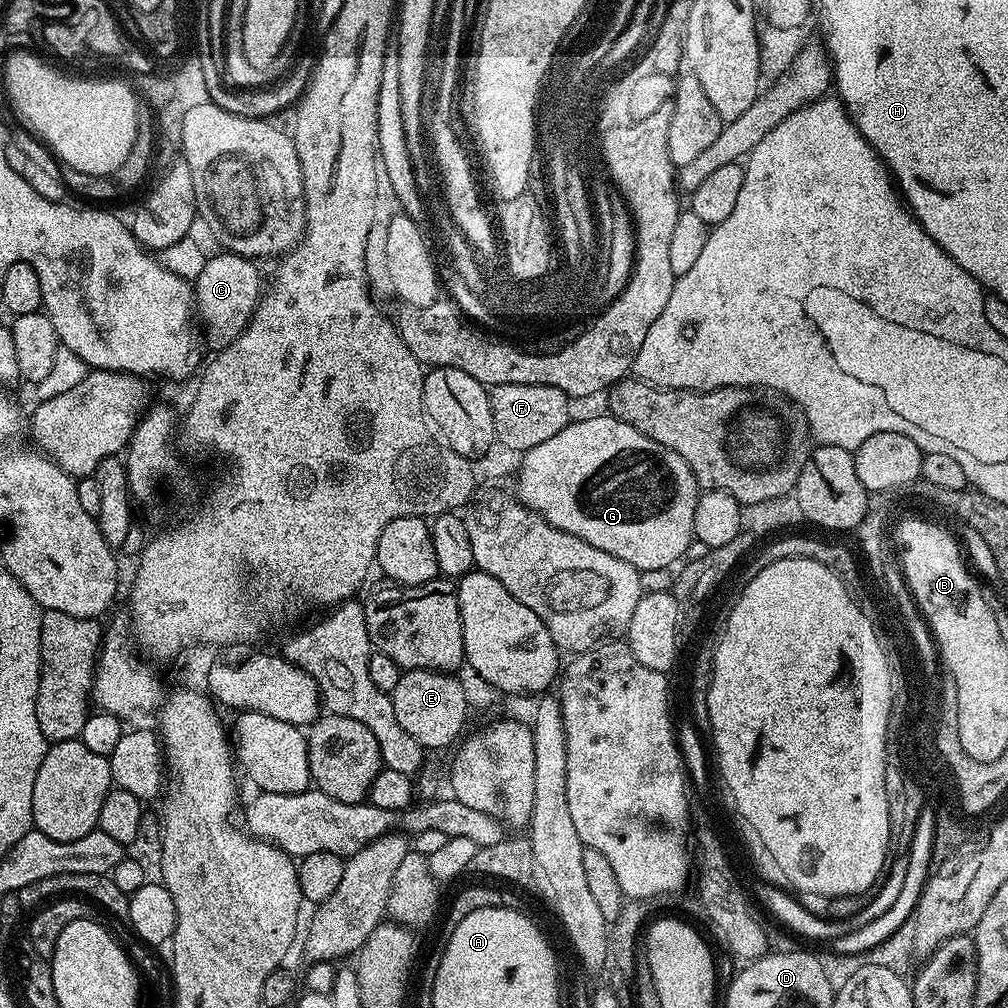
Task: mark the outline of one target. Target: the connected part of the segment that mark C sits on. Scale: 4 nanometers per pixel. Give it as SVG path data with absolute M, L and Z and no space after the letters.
M225 250L217 252L217 256L209 255L205 259L202 274L194 281L194 308L204 319L204 332L212 350L222 349L240 337L262 295L260 272L249 257Z

